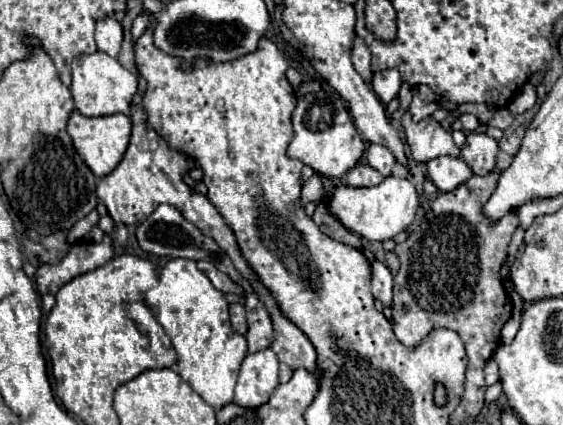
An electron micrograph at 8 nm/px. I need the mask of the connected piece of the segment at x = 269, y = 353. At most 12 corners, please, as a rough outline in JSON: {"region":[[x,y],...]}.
{"region":[[272,349],[242,361],[234,403],[262,407],[278,387]]}

